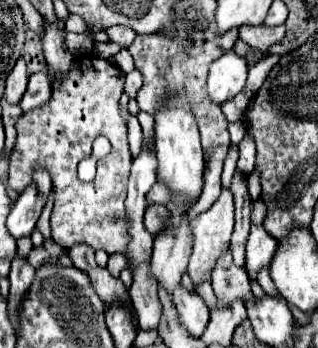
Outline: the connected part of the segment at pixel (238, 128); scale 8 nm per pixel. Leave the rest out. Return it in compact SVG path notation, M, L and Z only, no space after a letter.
M230 122L228 131L232 143L239 144L246 134L246 128L241 122Z

